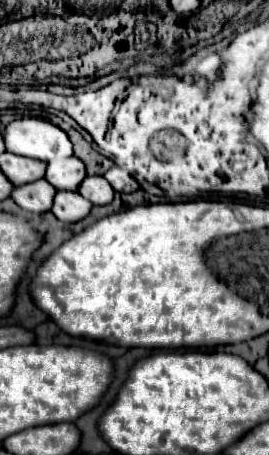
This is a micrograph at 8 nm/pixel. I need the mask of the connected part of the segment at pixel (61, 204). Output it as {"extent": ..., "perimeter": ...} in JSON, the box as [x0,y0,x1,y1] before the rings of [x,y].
{"extent":[52,192,92,222],"perimeter":[[[56,192],[52,214],[62,222],[78,222],[92,208],[92,202],[82,198],[78,192]]]}

